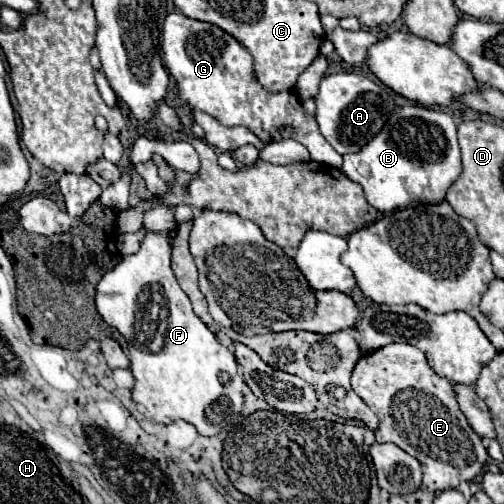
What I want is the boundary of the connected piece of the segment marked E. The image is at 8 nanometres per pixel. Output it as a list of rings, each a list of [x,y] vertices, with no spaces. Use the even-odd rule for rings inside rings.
[[[388,344],[384,348],[378,348],[378,350],[362,356],[356,362],[350,384],[352,384],[352,390],[378,416],[380,424],[378,424],[378,430],[374,432],[376,442],[380,442],[380,444],[392,442],[392,444],[400,446],[404,452],[408,452],[410,456],[416,456],[422,464],[424,486],[428,486],[428,490],[442,492],[442,490],[458,488],[460,468],[454,464],[474,464],[474,460],[476,460],[474,444],[470,440],[468,424],[460,422],[462,412],[458,408],[456,392],[452,390],[452,384],[448,380],[436,376],[436,372],[432,372],[432,368],[428,368],[428,360],[426,360],[424,352],[420,352],[416,346],[410,346],[410,344]]]

